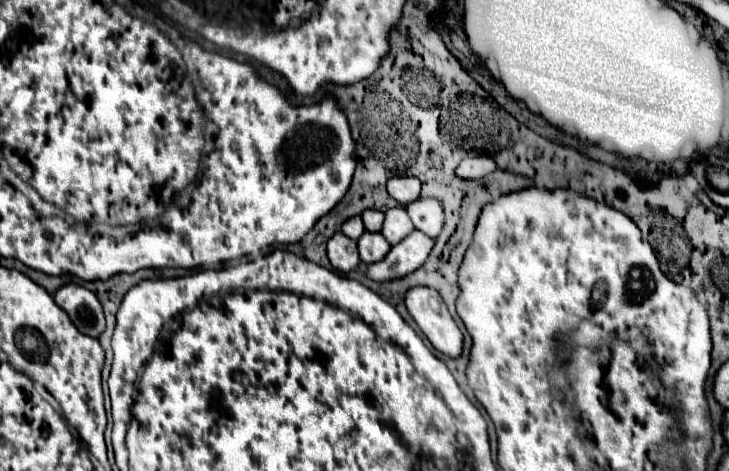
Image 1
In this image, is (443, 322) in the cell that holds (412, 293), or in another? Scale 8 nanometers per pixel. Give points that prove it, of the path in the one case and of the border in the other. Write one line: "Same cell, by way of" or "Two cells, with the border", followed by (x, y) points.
Same cell, by way of (441, 322)

